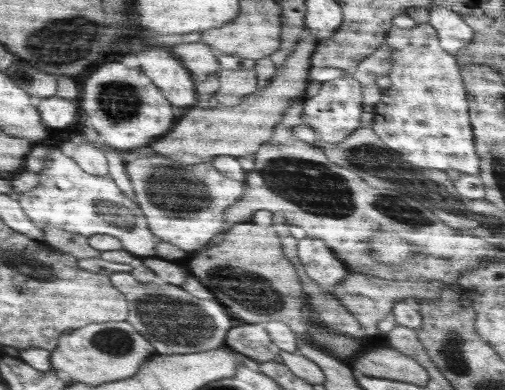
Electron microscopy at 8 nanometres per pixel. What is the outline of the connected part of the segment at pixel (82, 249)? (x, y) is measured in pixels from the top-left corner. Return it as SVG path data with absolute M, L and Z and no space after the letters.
M46 227L46 229L43 229L43 233L54 249L73 255L78 260L94 259L94 257L99 257L101 254L98 249L90 247L88 238L84 235L71 233L56 227Z

